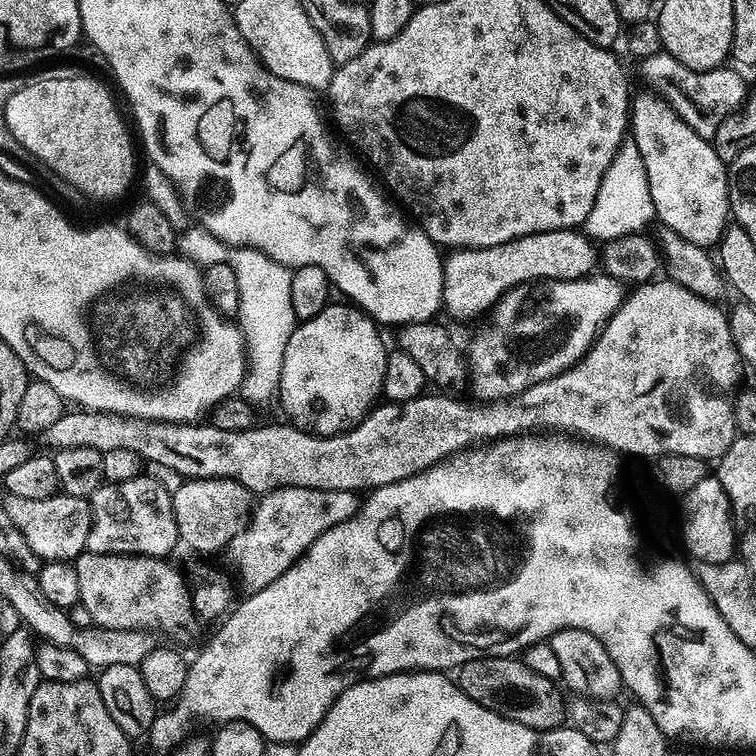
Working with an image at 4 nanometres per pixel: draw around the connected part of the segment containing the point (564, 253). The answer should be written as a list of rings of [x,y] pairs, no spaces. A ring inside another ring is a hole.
[[[563,228],[523,236],[502,246],[461,248],[443,257],[444,303],[456,316],[476,316],[500,303],[504,293],[541,280],[582,280],[598,268],[598,248],[583,231]]]

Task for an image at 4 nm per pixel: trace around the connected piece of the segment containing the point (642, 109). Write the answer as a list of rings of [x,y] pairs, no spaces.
[[[643,90],[630,100],[630,138],[642,156],[642,166],[646,168],[646,182],[650,184],[650,198],[654,202],[655,219],[664,223],[667,231],[686,238],[698,246],[711,249],[719,241],[730,220],[728,206],[728,164],[718,158],[711,140],[703,140],[672,109],[661,96],[651,90]]]

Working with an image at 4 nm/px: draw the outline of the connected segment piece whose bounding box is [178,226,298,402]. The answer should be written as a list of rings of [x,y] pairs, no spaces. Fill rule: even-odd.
[[[189,226],[179,233],[178,248],[188,259],[201,265],[228,264],[238,278],[238,323],[244,334],[246,358],[250,371],[246,376],[243,395],[249,401],[264,400],[280,386],[282,358],[286,354],[286,342],[296,329],[294,306],[290,306],[290,278],[292,272],[285,264],[279,264],[257,248],[225,243],[203,226]]]

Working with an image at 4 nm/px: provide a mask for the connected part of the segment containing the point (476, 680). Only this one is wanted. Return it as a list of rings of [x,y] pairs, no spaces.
[[[483,656],[471,660],[460,665],[458,683],[467,696],[474,698],[474,702],[522,726],[530,726],[545,732],[565,723],[566,702],[563,697],[560,698],[561,689],[557,681],[542,678],[542,674],[534,674],[534,670],[530,670],[530,666],[526,666],[523,659],[511,656]]]

